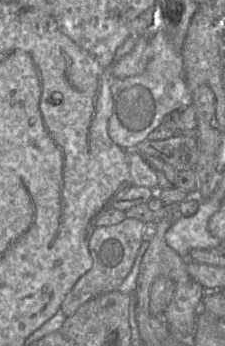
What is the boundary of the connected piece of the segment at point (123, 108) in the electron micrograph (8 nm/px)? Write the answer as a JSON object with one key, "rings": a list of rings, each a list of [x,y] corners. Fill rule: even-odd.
{"rings":[[[164,26],[149,40],[152,57],[145,71],[124,79],[112,79],[111,93],[113,110],[108,123],[108,132],[112,141],[124,150],[135,149],[147,139],[150,132],[163,122],[163,118],[172,111],[183,111],[193,104],[191,93],[185,81],[183,58],[168,41]]]}

